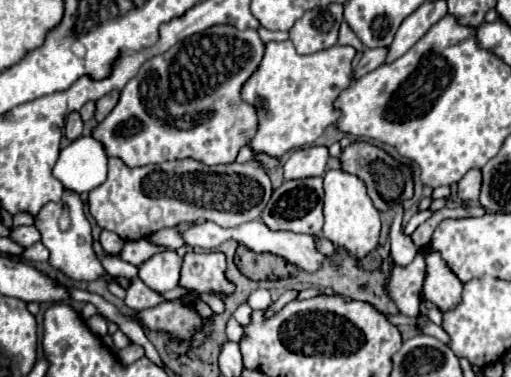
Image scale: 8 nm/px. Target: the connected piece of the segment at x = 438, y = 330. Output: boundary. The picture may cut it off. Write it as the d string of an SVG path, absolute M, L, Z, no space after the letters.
M426 323L426 325L424 325L424 329L422 329L422 333L426 333L426 335L432 335L432 337L436 337L436 339L440 339L440 341L448 343L448 333L446 333L446 331L444 331L440 325Z

